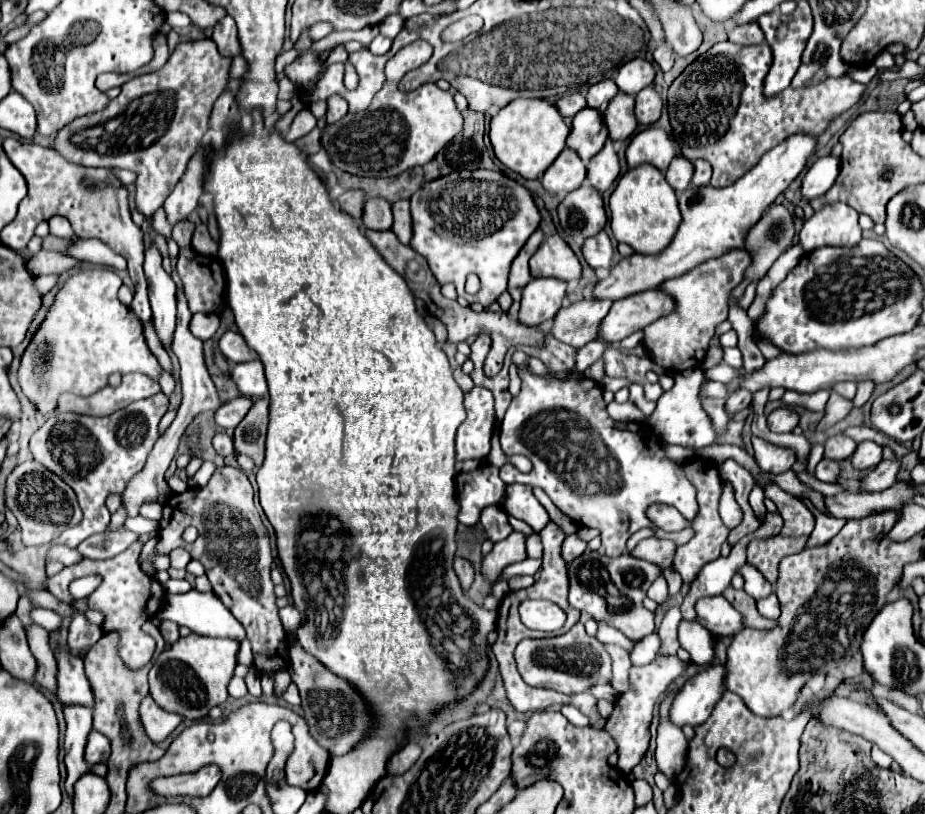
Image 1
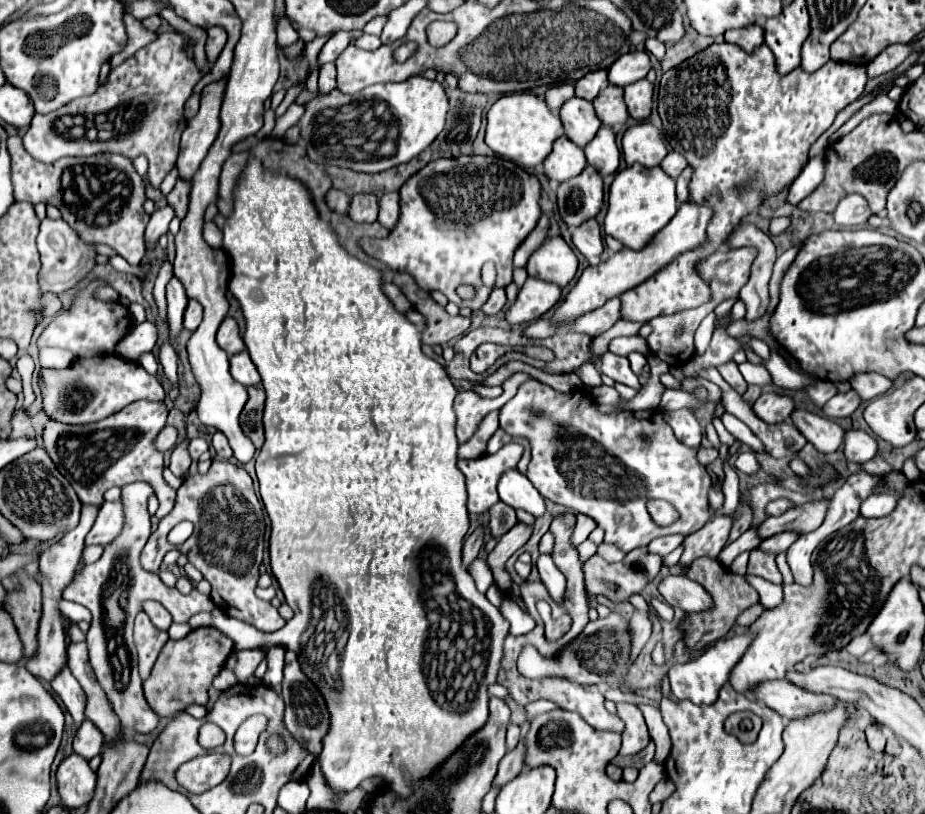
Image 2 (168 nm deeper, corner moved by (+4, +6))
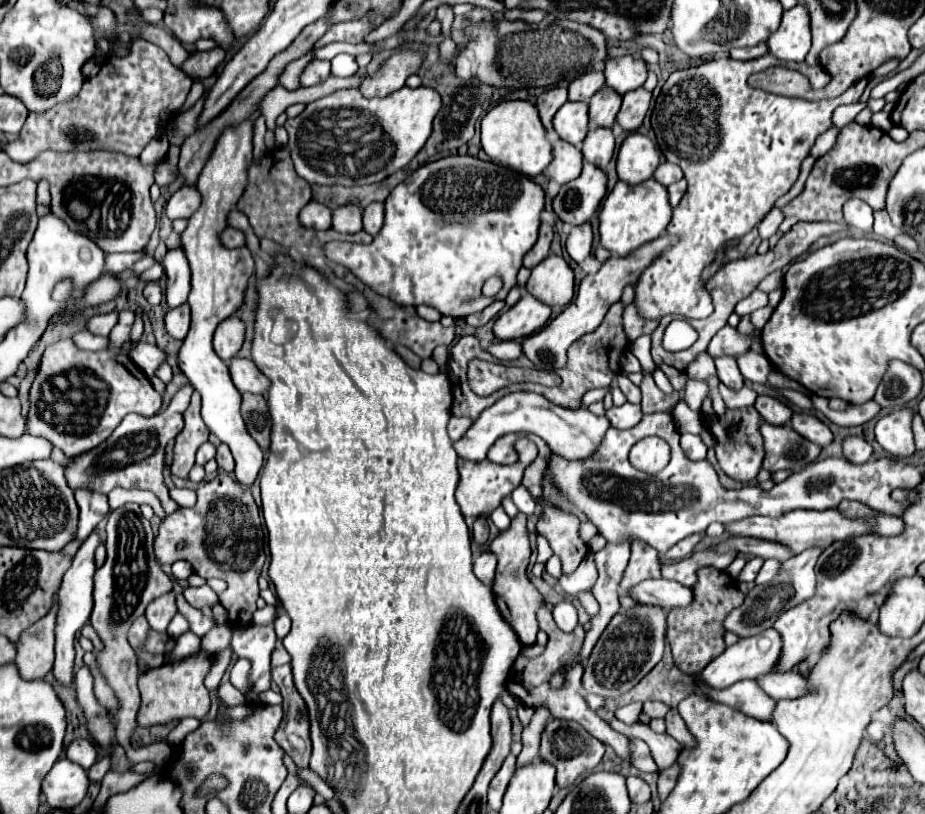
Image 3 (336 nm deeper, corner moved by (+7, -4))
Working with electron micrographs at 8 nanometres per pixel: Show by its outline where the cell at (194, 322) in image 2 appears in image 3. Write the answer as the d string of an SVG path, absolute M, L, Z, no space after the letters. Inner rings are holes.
M182 304L178 308L168 310L164 324L166 324L166 332L172 338L184 340L186 334L188 334L188 328L190 328L190 308L188 308L188 304Z

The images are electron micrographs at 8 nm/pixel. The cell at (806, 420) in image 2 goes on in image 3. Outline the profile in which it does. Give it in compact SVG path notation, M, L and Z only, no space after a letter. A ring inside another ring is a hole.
M804 412L794 414L792 420L790 420L790 426L792 426L800 436L804 436L804 438L816 442L818 446L826 446L826 444L832 442L832 432L830 432L830 428L828 428L824 422L820 422L816 416L812 416L812 414L804 414Z

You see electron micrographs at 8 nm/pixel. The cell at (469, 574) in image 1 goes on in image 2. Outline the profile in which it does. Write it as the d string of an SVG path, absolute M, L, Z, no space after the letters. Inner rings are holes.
M477 528L477 530L465 540L465 544L463 544L463 564L465 564L465 566L469 566L469 564L477 558L481 546L483 546L483 528Z

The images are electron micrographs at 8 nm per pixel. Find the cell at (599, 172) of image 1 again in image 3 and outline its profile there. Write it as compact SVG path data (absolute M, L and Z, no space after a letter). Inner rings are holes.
M590 128L582 142L584 160L596 164L598 168L606 168L614 154L614 134L610 128Z

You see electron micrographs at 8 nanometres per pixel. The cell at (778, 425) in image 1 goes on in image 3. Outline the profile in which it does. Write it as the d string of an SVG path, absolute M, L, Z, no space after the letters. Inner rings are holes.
M758 396L754 406L768 424L788 424L792 418L792 410L772 396Z

